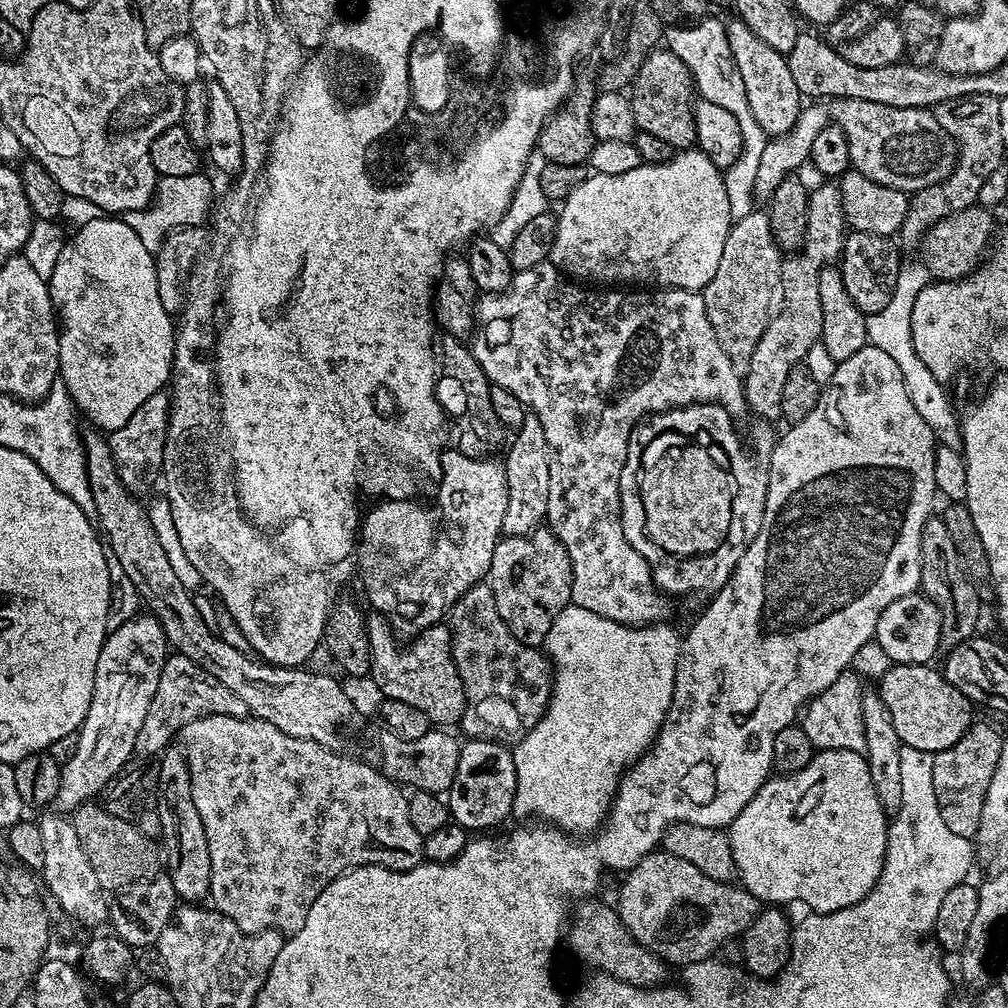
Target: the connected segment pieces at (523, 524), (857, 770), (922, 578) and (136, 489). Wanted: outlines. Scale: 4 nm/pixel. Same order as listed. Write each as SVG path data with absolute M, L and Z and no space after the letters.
M531 410L525 411L522 426L515 429L507 445L507 452L508 458L504 458L502 463L509 486L509 497L505 516L502 518L502 532L504 536L527 536L545 523L550 498L550 462L552 461L552 454L546 442L546 430L542 430L542 422Z
M830 748L820 750L813 755L812 761L802 770L789 772L787 774L776 774L762 785L758 794L746 802L744 809L732 819L730 827L727 829L730 838L730 846L734 850L734 862L736 863L736 875L739 883L750 894L754 894L756 899L768 906L788 906L791 900L801 900L813 913L817 912L837 912L846 906L854 906L878 882L882 874L884 865L884 855L888 845L888 825L889 817L884 815L882 802L878 802L878 794L874 794L874 782L870 782L870 766L867 759L859 752L842 750L841 748Z
M936 514L929 516L922 526L918 584L923 595L927 596L930 602L934 602L934 606L938 606L942 618L940 643L945 649L951 650L977 635L981 598L962 566L962 558L958 558L958 550L954 550L954 542L946 530L946 522Z
M167 391L154 393L134 414L130 422L108 436L108 445L114 454L114 462L118 470L118 478L133 494L148 492L162 476L164 466L164 447L166 446L166 430L168 429L168 406L170 396Z

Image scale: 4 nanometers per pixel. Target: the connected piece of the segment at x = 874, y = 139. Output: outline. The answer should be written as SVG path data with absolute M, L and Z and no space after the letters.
M843 98L831 105L831 119L842 130L846 130L846 142L850 142L851 167L857 172L866 174L874 182L882 186L894 186L906 193L914 193L926 186L934 186L940 180L948 179L956 166L956 142L938 122L935 111L927 108L899 108L898 106L882 106L878 102L865 100L845 100Z

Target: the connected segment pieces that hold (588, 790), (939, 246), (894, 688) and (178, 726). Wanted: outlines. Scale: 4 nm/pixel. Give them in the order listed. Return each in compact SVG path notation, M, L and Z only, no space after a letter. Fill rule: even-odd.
M570 603L561 610L558 618L554 618L554 626L550 626L550 634L546 641L546 652L552 662L554 679L552 681L552 697L548 703L548 709L542 714L540 721L527 729L520 740L520 745L515 745L512 757L516 767L516 797L512 803L513 813L520 816L541 816L560 828L565 828L572 834L592 834L603 825L608 810L612 806L612 798L616 794L616 787L620 784L620 778L626 769L635 764L645 752L652 746L652 741L660 735L660 727L666 718L666 714L672 705L672 695L676 685L676 663L680 657L681 633L671 628L671 623L661 622L647 626L633 626L619 624L610 618L602 618L582 606Z
M973 206L939 220L920 239L918 260L926 266L933 281L961 280L979 268L994 240L993 213L987 208ZM985 251L985 252L984 252Z
M892 664L878 685L901 745L933 754L946 750L946 746L954 746L954 742L958 742L974 723L973 701L964 696L962 690L952 688L950 682L934 669L927 664Z
M179 654L169 655L165 660L158 690L154 690L154 698L150 702L150 710L146 710L146 718L142 721L142 730L138 730L138 742L135 755L140 758L156 758L169 747L172 735L179 733L184 725L194 722L199 716L243 716L249 715L246 702L218 682L214 674L210 674L202 666L190 662L190 658Z

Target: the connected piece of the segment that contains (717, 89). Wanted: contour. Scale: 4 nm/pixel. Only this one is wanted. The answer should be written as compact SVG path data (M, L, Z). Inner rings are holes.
M701 18L687 26L669 27L666 47L675 56L682 58L692 75L695 91L703 99L714 102L714 106L722 106L722 110L730 110L730 114L738 118L738 126L742 130L742 150L736 161L729 168L723 169L726 199L730 202L730 218L735 222L754 211L754 178L758 175L758 161L762 159L762 150L768 145L769 137L751 113L743 80L732 60L725 21L708 19Z

